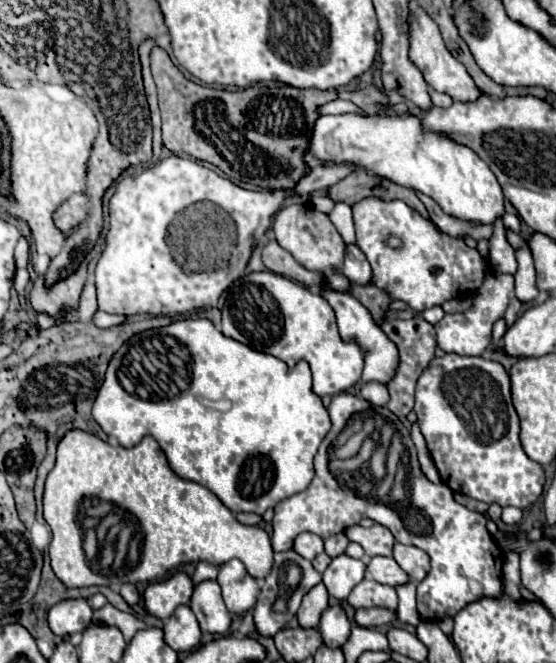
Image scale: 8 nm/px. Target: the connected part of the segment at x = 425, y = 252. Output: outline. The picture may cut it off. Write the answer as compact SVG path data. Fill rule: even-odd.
M368 196L352 206L352 214L356 244L372 266L372 284L390 298L404 300L416 312L442 306L458 294L474 294L488 276L488 258L476 248L466 246L462 238L452 238L438 230L432 220L426 220L402 200L378 200L376 196ZM386 236L398 236L402 248L390 248Z

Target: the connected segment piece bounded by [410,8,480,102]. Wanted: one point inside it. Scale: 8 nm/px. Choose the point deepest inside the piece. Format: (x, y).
(440, 69)

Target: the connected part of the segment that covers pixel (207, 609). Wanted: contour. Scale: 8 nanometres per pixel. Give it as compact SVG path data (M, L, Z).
M204 580L194 586L190 608L194 610L204 632L224 634L230 628L232 616L222 600L220 584L216 580Z

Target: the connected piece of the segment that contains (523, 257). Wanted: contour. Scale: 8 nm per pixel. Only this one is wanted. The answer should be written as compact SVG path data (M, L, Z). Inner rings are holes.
M528 246L520 248L516 252L516 260L518 260L518 270L514 274L514 294L520 302L532 302L538 298L540 290L536 286L536 272L534 272L534 264L532 264L532 254L528 250Z

